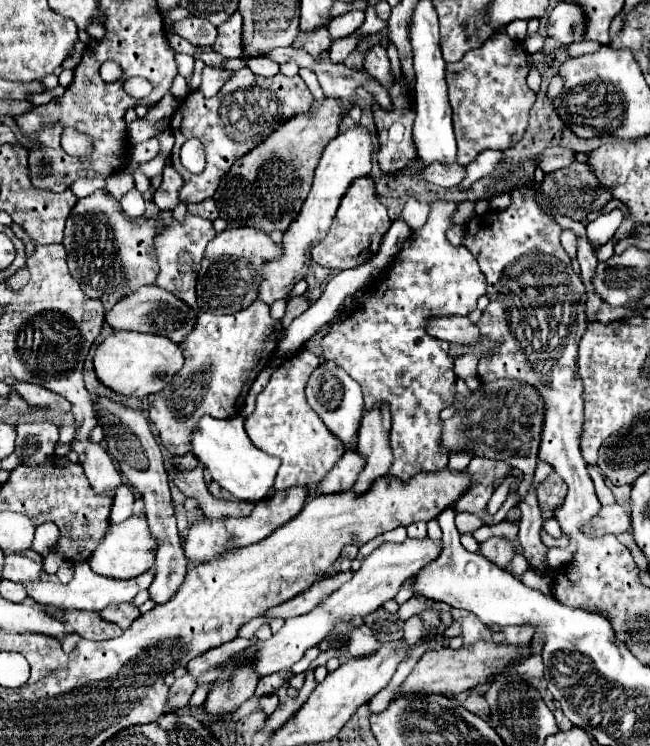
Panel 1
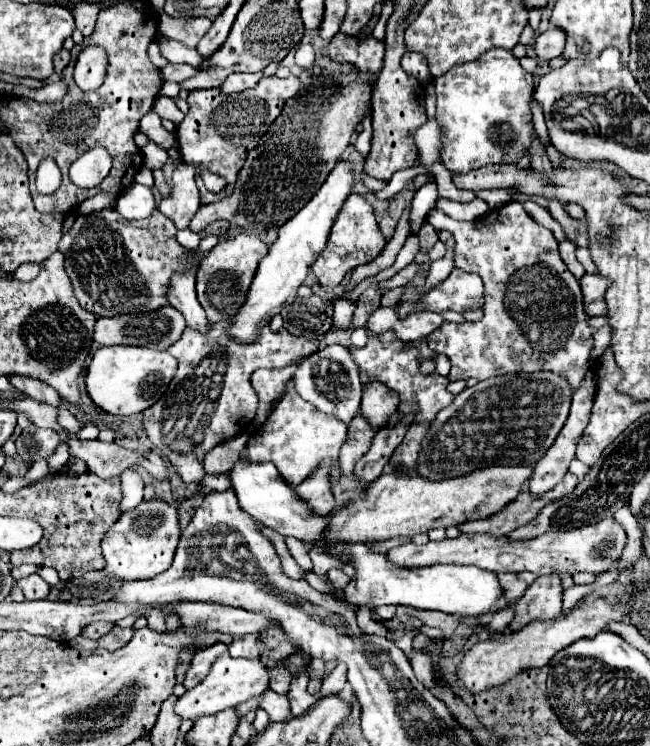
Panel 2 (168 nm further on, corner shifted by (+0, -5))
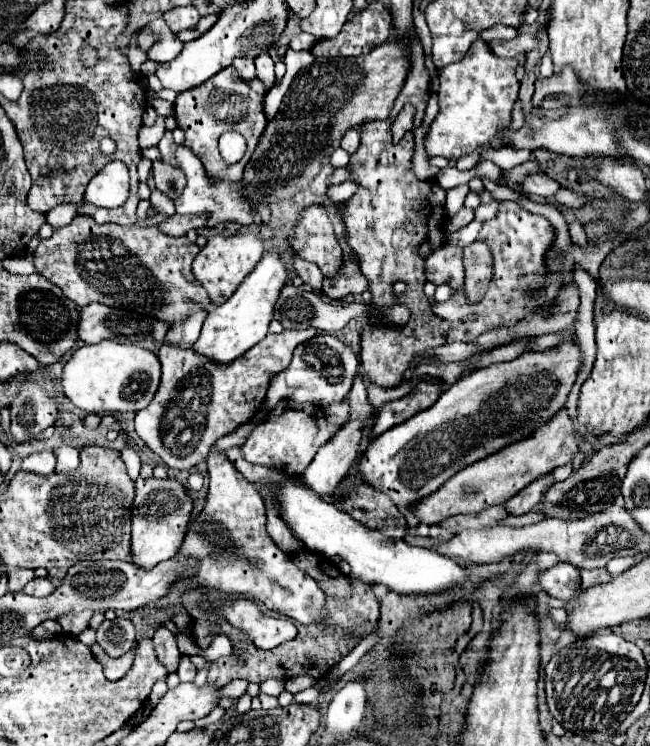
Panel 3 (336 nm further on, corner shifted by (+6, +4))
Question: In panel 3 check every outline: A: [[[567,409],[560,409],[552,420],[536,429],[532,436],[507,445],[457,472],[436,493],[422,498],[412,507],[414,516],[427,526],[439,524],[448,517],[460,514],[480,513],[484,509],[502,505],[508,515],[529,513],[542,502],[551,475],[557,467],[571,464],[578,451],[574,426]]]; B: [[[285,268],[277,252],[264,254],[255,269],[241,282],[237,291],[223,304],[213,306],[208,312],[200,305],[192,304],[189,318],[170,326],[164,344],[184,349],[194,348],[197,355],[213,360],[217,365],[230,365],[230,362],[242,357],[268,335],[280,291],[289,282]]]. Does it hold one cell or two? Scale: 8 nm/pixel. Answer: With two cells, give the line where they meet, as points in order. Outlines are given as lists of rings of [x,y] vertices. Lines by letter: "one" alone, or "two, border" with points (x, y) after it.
A: two, border (550, 475), (547, 473), (533, 480), (511, 496), (504, 505)
B: two, border (208, 312), (196, 341), (192, 345), (193, 347)

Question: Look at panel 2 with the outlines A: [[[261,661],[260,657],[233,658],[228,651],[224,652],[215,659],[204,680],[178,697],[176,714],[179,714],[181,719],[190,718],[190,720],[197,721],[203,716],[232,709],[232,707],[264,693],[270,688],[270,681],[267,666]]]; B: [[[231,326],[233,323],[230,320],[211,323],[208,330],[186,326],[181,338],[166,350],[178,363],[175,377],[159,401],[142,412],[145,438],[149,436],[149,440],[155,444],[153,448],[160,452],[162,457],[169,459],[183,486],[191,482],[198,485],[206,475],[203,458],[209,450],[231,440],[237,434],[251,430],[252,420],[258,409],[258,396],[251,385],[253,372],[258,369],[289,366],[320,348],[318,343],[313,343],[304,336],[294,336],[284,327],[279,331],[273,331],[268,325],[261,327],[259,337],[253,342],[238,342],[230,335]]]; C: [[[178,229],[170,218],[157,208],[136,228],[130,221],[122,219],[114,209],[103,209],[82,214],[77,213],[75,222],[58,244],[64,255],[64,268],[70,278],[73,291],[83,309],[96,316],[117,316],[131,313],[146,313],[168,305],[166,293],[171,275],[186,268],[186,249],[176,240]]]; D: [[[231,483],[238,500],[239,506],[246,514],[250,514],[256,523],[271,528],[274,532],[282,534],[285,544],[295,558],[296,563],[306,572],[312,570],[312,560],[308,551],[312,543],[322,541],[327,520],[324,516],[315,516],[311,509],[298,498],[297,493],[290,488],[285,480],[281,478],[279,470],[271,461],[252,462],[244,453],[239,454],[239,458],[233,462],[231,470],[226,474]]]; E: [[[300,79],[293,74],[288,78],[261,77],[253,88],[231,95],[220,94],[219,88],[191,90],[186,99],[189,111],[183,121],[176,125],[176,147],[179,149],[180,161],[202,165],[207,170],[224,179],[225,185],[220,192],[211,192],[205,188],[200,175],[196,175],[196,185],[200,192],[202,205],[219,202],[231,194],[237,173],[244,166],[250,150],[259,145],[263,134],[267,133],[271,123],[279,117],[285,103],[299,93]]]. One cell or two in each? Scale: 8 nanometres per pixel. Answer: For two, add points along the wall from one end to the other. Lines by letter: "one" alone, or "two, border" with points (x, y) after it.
A: one
B: one
C: one
D: two, border (285, 537), (287, 535), (298, 537), (310, 544)
E: one

